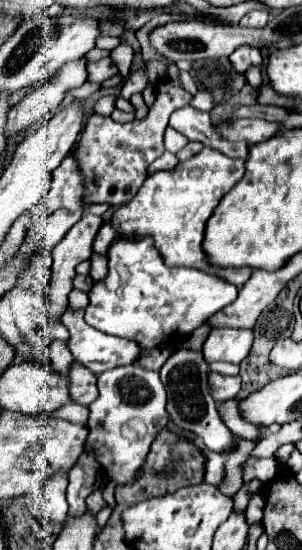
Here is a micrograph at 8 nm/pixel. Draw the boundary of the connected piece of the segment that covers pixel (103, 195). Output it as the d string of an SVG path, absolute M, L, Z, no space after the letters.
M168 62L168 74L156 86L156 102L150 106L146 118L132 120L126 124L114 122L112 118L104 118L100 114L92 114L86 120L86 126L80 134L80 142L74 150L74 156L80 162L82 174L86 178L86 200L88 204L104 202L110 206L124 206L128 204L138 188L146 178L146 168L164 154L162 136L168 126L168 118L174 110L188 106L190 94L178 82L178 68L176 64Z

